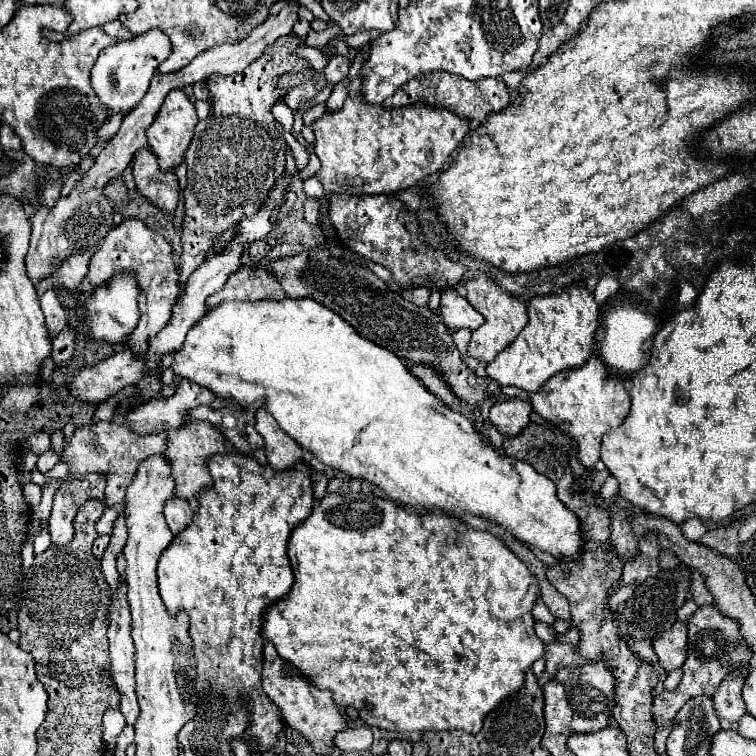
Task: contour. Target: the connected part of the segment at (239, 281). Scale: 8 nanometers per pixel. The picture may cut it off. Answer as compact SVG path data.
M249 264L241 266L235 274L229 276L225 288L207 298L207 306L215 308L223 300L283 300L285 292L281 284L263 268L251 268Z

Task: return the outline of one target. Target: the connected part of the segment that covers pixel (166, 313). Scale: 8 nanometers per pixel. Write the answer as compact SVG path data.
M129 218L123 220L119 226L111 228L105 236L103 244L97 246L95 254L89 262L89 272L81 280L81 292L87 296L95 286L105 284L115 272L135 272L139 286L143 288L139 296L139 310L141 318L133 334L127 338L133 352L145 352L147 350L147 336L155 336L161 328L167 326L171 320L171 308L179 298L179 270L175 264L175 254L171 244L155 230L147 228L143 220Z

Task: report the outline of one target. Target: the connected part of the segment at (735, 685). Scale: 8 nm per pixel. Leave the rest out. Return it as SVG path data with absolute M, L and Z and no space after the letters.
M741 668L741 674L735 672L733 676L725 678L713 696L713 706L715 706L717 716L733 724L737 724L741 716L747 712L741 698L741 686L743 686L745 676L747 676L747 668Z

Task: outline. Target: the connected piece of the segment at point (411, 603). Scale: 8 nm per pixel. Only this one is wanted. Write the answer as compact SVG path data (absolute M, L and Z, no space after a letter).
M359 492L359 494L327 494L323 500L319 500L313 506L311 516L301 526L297 526L293 530L293 534L289 538L289 560L291 560L291 568L293 568L293 574L295 574L295 584L293 584L293 588L289 592L289 598L285 596L283 600L275 602L267 610L265 624L263 624L263 636L275 644L275 648L277 648L281 658L285 658L289 664L299 668L299 672L303 672L317 688L329 688L333 692L333 700L335 700L335 704L339 708L353 706L359 712L359 718L371 728L377 726L377 728L383 728L383 730L393 730L393 732L423 732L423 730L435 730L435 732L441 732L441 730L479 732L479 728L483 726L483 716L487 716L487 712L491 712L491 708L497 708L507 696L511 696L511 692L519 692L519 688L523 686L523 680L525 680L525 672L531 668L531 664L535 660L545 656L545 644L535 634L535 618L531 614L531 608L533 608L533 604L539 598L539 582L537 582L537 578L529 572L529 568L497 536L493 536L491 532L481 532L481 530L469 528L469 526L461 524L461 520L455 520L453 516L435 514L435 512L433 514L417 514L415 510L399 506L399 504L395 504L391 500L385 500L385 498L379 498L379 496L373 496L373 494L363 494L363 492Z

